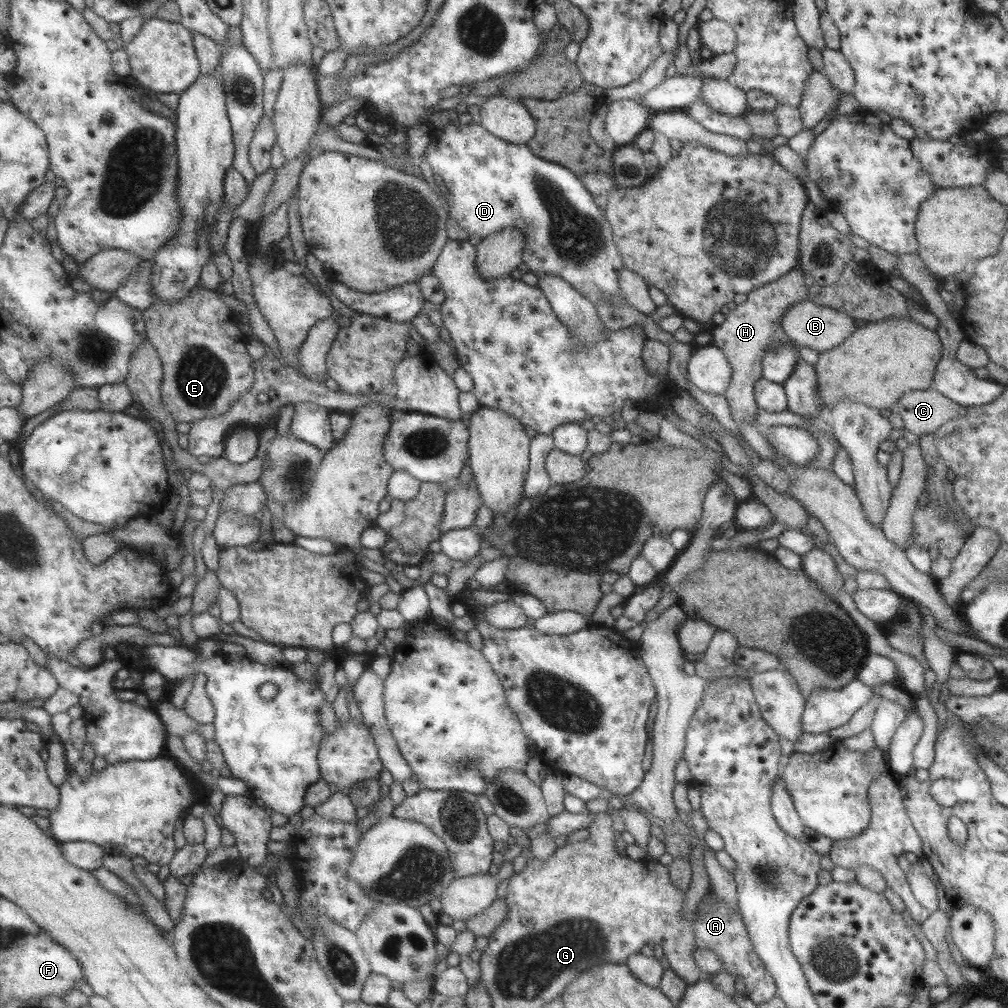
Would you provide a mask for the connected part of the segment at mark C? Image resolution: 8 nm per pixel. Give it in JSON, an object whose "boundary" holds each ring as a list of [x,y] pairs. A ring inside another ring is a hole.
{"boundary":[[[926,389],[906,391],[893,410],[901,416],[905,430],[920,436],[935,432],[944,422],[965,414],[967,407],[961,407],[933,389]]]}

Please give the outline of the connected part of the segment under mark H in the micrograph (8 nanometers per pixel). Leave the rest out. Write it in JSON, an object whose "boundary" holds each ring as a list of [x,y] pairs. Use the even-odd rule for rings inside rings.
{"boundary":[[[795,266],[773,282],[751,290],[746,294],[746,300],[729,310],[721,325],[717,325],[712,332],[710,344],[721,350],[732,368],[730,384],[723,396],[737,425],[740,422],[754,424],[758,407],[754,399],[754,387],[756,380],[762,376],[761,359],[766,351],[777,346],[798,348],[782,332],[781,319],[790,306],[810,297],[808,286],[803,283],[803,276],[804,272]]]}

